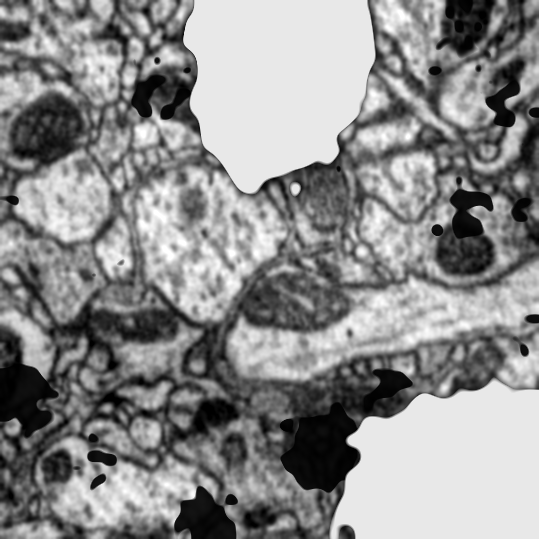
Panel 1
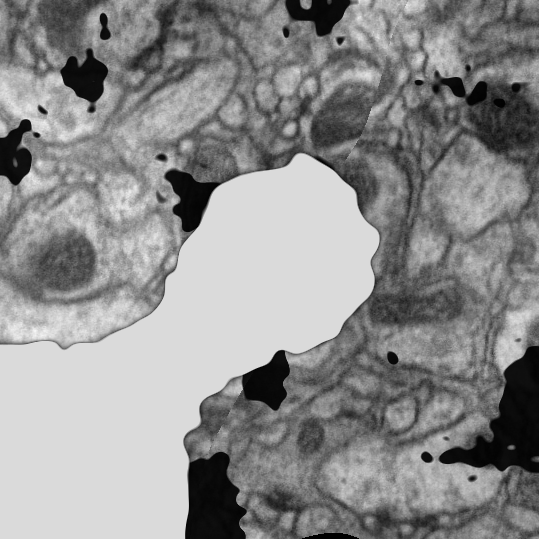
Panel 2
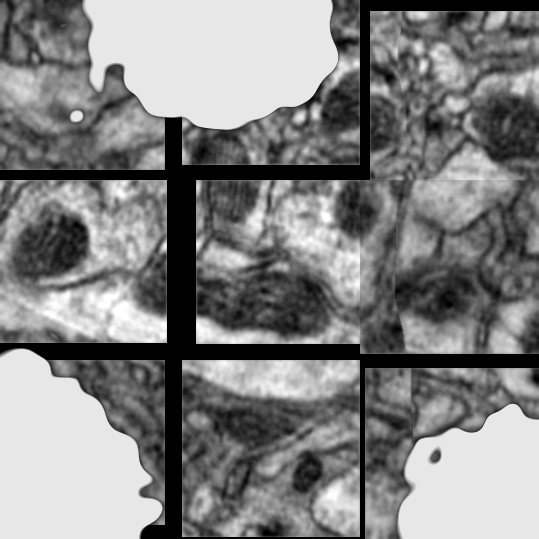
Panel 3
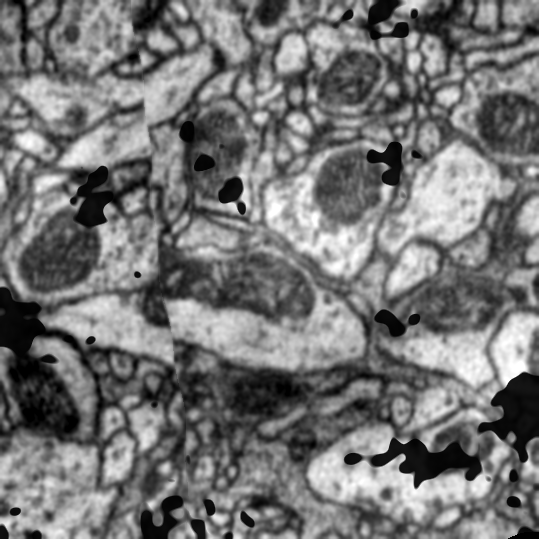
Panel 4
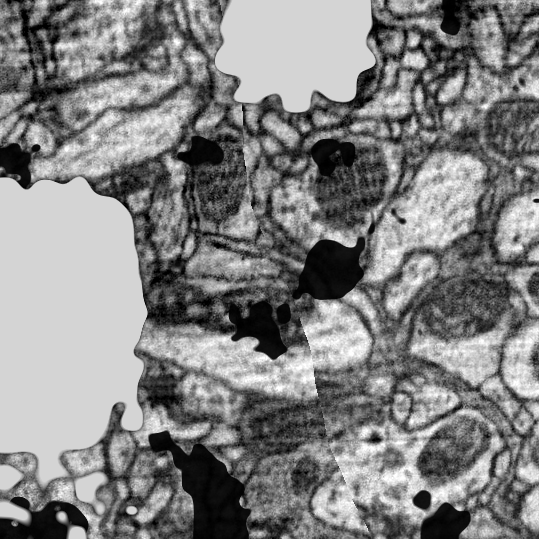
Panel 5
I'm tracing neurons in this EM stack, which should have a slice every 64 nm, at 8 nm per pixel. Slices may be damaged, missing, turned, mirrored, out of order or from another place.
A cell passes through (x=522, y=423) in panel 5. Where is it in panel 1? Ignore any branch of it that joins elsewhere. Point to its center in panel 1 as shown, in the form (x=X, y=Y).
(x=7, y=448)

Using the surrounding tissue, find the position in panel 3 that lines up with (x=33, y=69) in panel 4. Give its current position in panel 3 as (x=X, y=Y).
(x=19, y=63)

